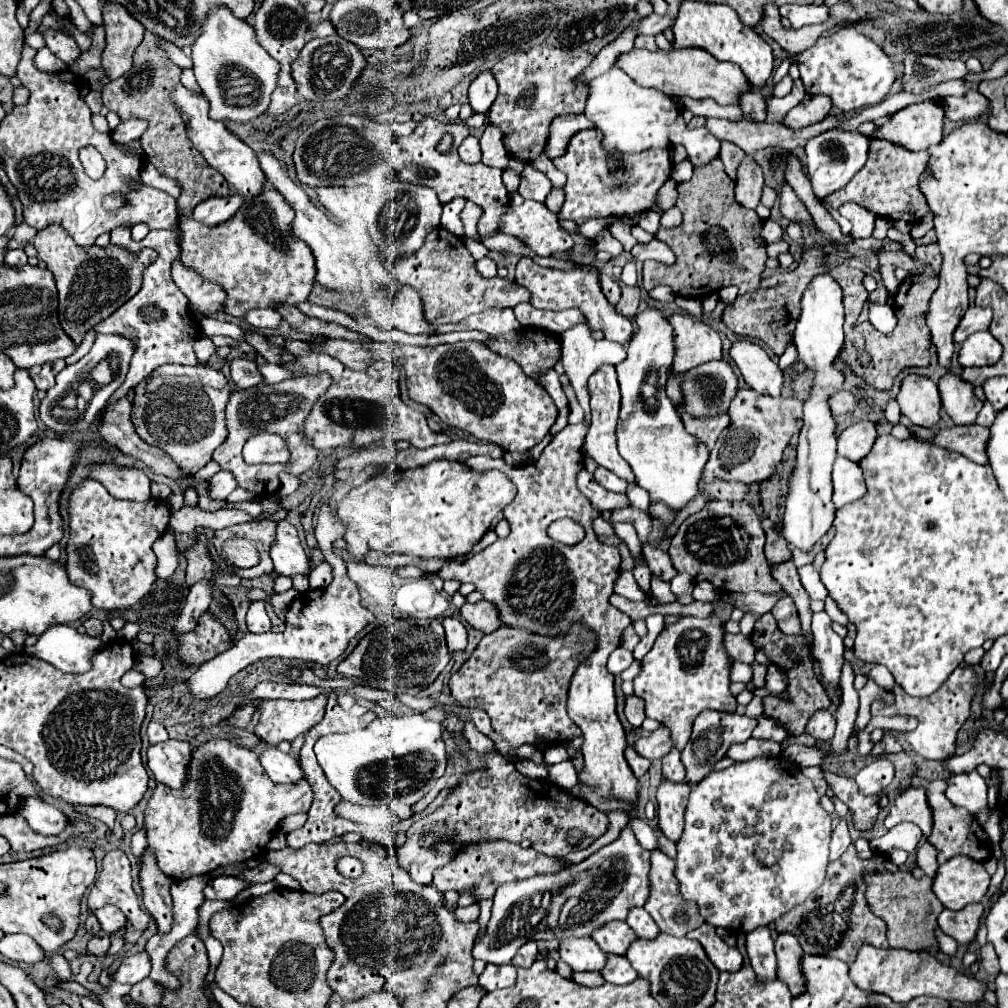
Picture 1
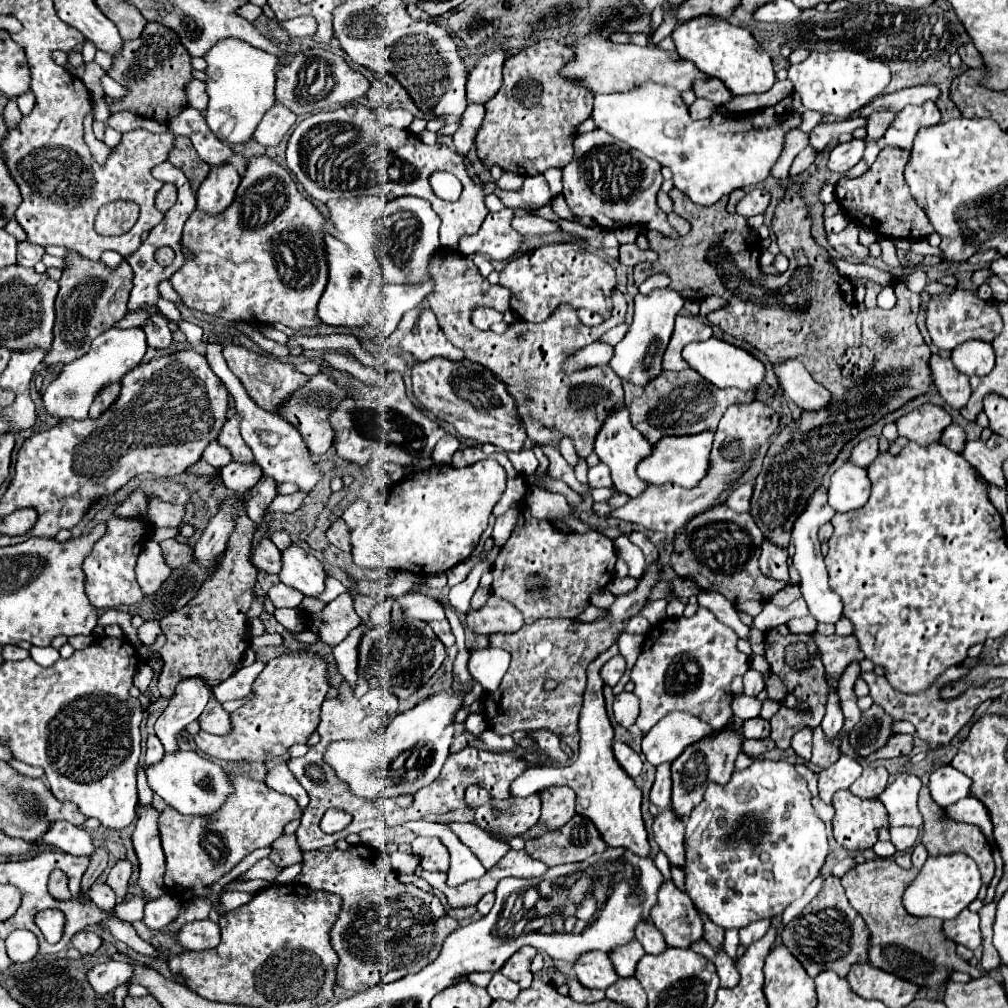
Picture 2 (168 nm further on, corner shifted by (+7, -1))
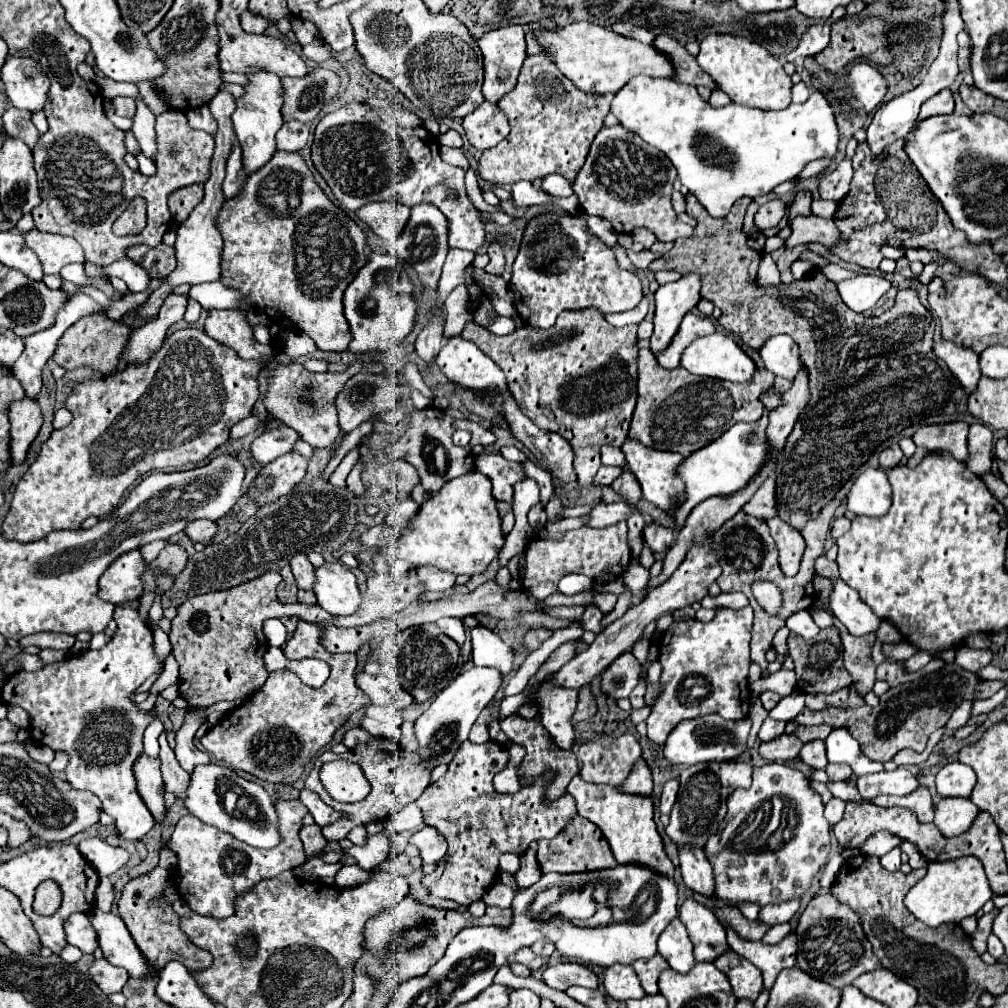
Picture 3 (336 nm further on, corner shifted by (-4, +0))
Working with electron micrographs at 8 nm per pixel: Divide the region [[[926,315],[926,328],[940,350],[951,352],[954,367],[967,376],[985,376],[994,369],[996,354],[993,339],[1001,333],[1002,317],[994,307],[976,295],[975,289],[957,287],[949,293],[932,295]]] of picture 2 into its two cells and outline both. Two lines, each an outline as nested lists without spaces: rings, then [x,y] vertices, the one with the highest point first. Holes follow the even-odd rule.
[[[957,287],[949,293],[932,295],[926,315],[926,328],[931,339],[940,350],[953,348],[970,339],[993,342],[1003,328],[1002,317],[994,307],[976,295],[975,289]]]
[[[970,339],[950,352],[952,364],[964,375],[985,376],[994,369],[996,354],[992,342]]]

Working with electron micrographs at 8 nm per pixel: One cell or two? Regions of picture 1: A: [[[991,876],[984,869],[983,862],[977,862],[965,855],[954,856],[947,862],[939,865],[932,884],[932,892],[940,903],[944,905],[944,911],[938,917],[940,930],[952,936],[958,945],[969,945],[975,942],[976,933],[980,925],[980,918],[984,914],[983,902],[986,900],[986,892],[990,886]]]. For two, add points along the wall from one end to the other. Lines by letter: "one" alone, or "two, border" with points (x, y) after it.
A: two, border (982, 903), (969, 903), (957, 910), (945, 909)

